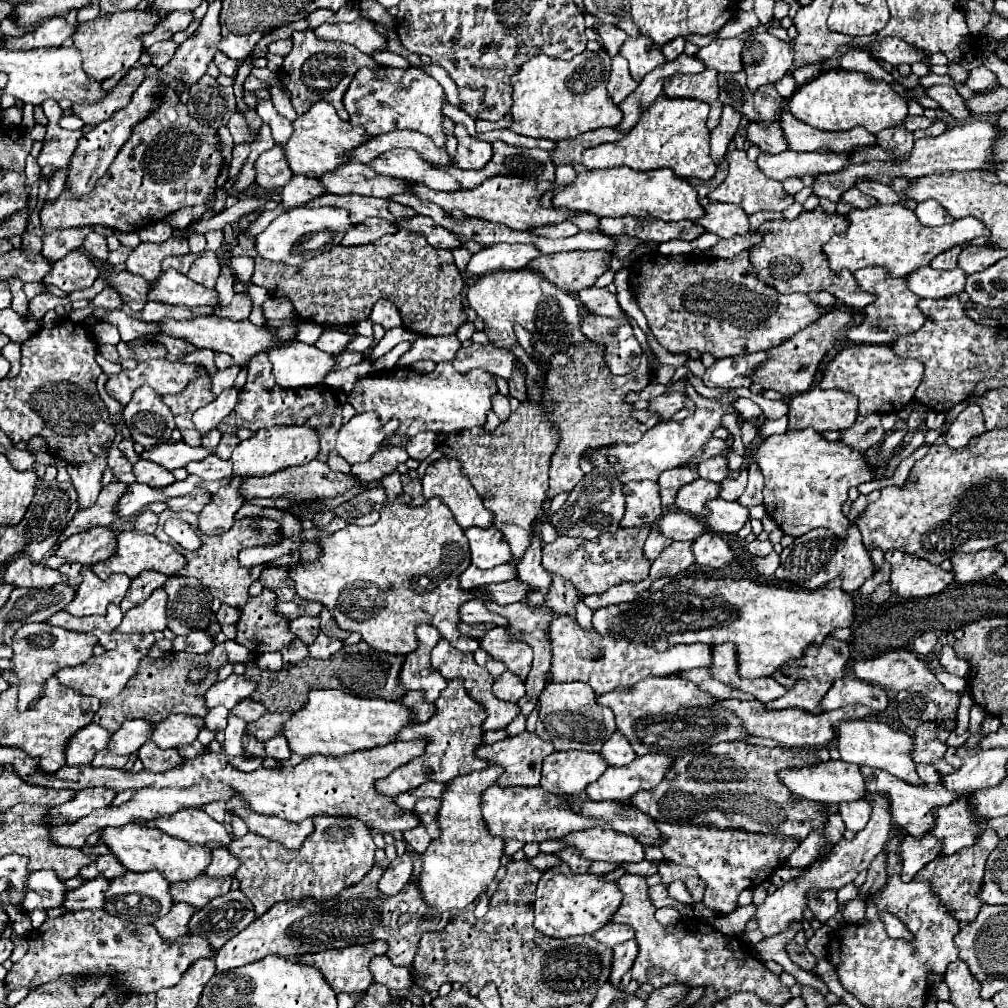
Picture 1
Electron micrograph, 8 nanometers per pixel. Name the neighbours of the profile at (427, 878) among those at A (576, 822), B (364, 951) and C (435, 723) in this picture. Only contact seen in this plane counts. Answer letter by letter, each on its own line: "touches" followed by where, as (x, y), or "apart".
A: touches (482, 816)
B: apart
C: touches (467, 773)

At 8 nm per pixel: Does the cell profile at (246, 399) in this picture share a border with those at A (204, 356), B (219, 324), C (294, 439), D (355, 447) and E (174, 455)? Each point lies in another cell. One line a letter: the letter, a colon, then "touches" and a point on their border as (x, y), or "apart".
A: apart
B: touches (253, 355)
C: touches (297, 424)
D: touches (336, 436)
E: apart

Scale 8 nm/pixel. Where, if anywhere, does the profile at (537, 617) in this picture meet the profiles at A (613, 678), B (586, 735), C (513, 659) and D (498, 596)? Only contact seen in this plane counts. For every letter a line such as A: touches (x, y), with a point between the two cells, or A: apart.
A: touches (549, 648)
B: touches (539, 694)
C: touches (526, 643)
D: touches (504, 605)

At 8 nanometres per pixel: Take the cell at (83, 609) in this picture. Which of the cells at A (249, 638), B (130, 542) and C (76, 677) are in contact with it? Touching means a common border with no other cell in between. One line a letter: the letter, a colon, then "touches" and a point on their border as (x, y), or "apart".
A: apart
B: touches (109, 575)
C: apart

